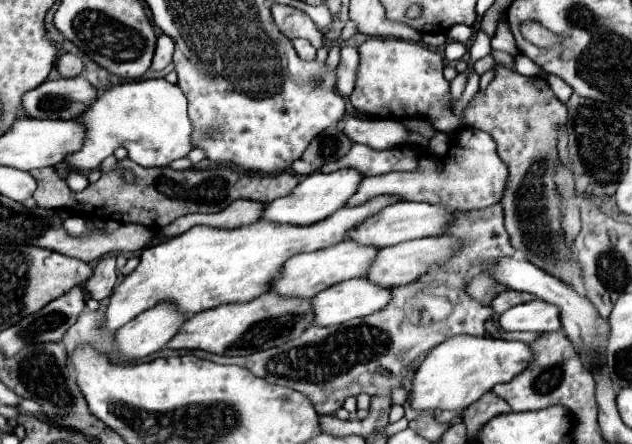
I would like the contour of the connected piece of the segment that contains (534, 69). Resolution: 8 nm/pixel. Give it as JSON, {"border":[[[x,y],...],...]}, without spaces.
{"border":[[[520,53],[515,58],[515,70],[521,75],[534,77],[539,75],[541,68],[530,58]]]}

